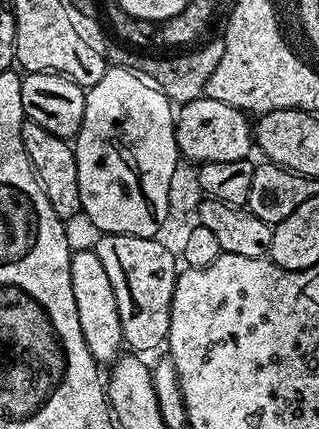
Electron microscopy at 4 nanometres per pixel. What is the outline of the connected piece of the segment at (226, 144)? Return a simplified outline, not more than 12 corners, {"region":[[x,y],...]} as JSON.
{"region":[[203,95],[175,114],[176,147],[195,163],[243,161],[249,114]]}

